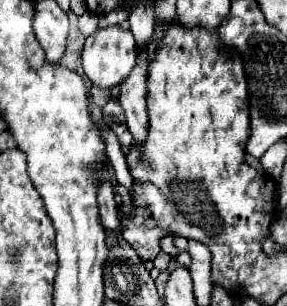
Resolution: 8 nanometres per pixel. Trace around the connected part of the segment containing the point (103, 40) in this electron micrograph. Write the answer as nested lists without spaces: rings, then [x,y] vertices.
[[[108,27],[108,29],[98,29],[90,37],[86,37],[82,51],[82,69],[92,85],[102,89],[116,87],[128,79],[134,65],[136,65],[136,41],[130,31],[124,31],[120,27]]]

